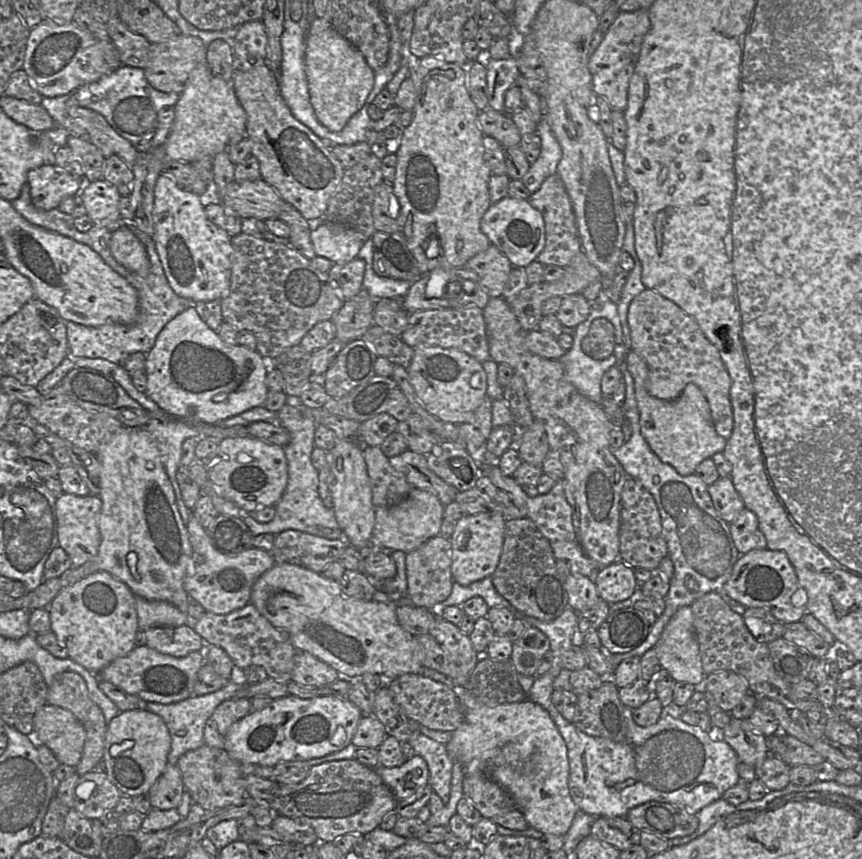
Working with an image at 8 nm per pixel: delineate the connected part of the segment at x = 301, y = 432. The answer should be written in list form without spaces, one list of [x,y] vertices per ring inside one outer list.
[[[288,397],[288,402],[278,412],[278,425],[284,427],[290,434],[290,442],[284,446],[288,467],[287,487],[275,505],[276,513],[270,522],[261,523],[252,516],[245,515],[244,523],[254,537],[264,533],[277,535],[285,530],[298,530],[326,539],[346,540],[346,535],[341,531],[333,509],[327,508],[319,496],[319,471],[311,461],[317,424],[303,415],[301,402]]]

